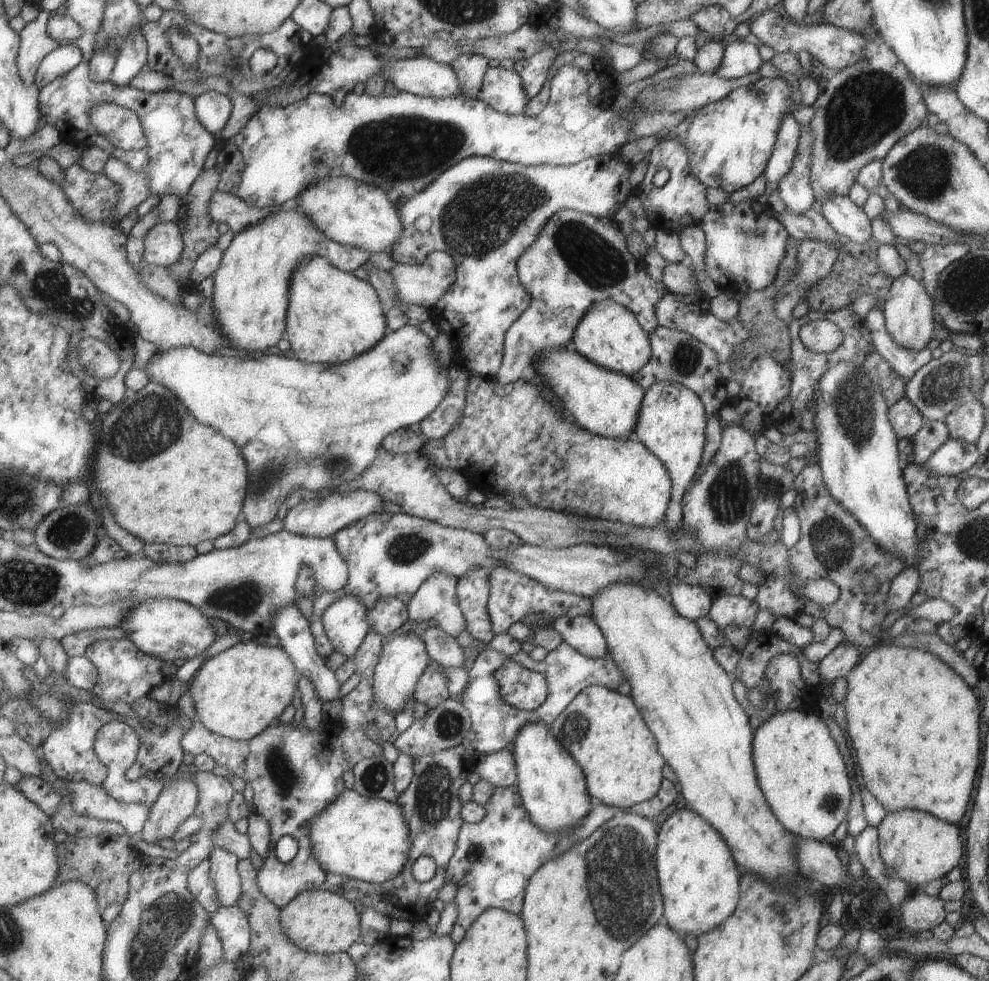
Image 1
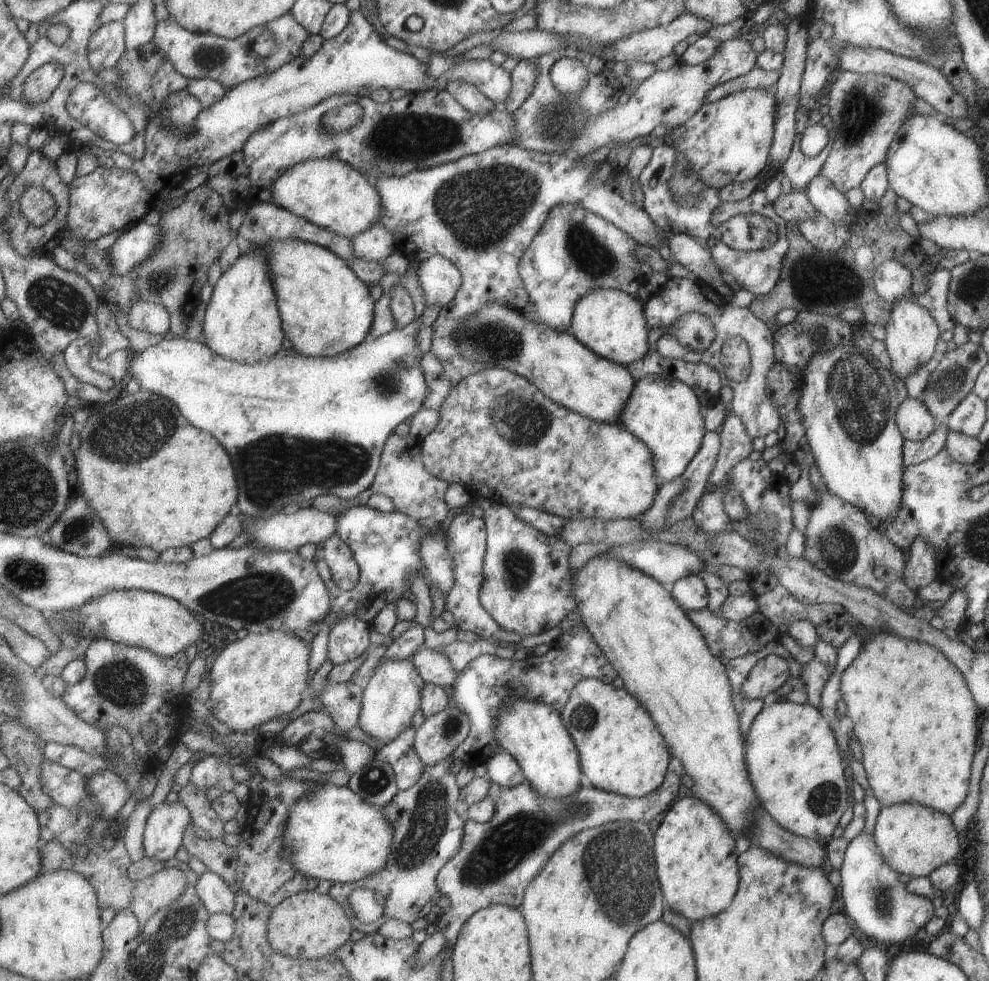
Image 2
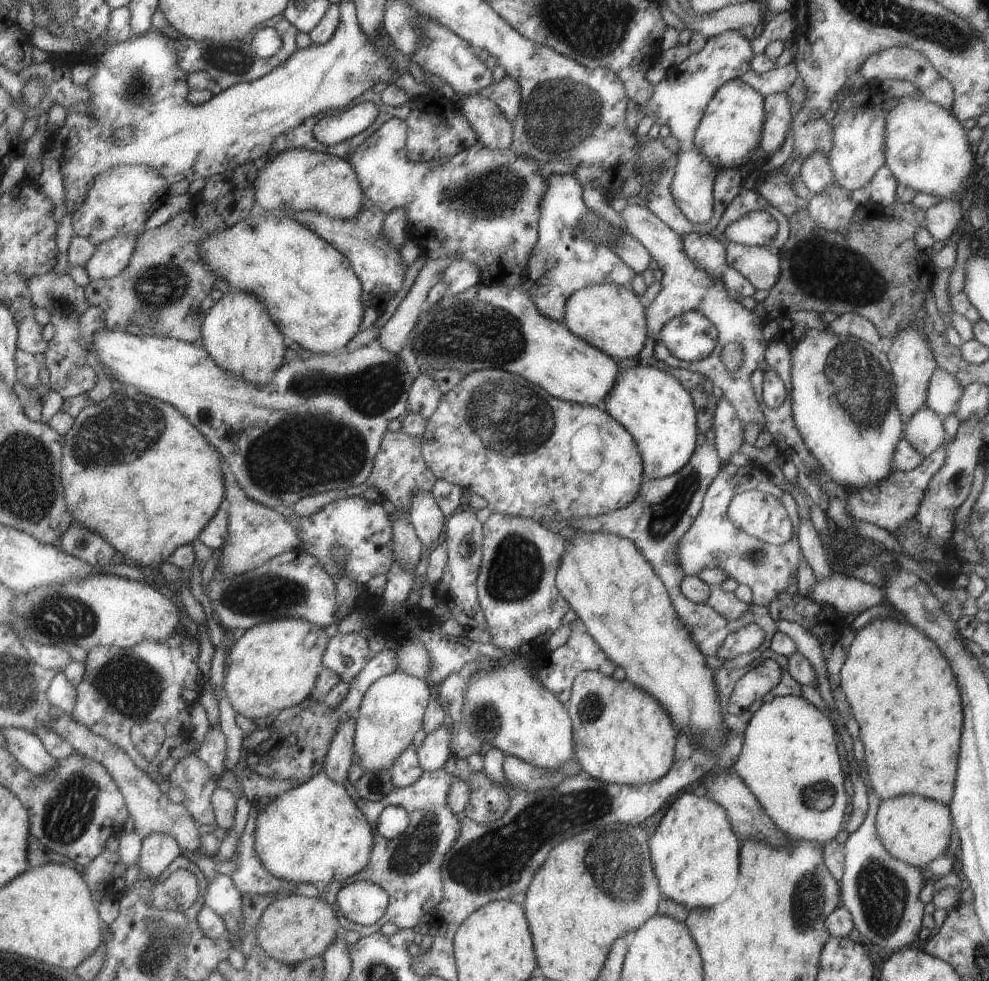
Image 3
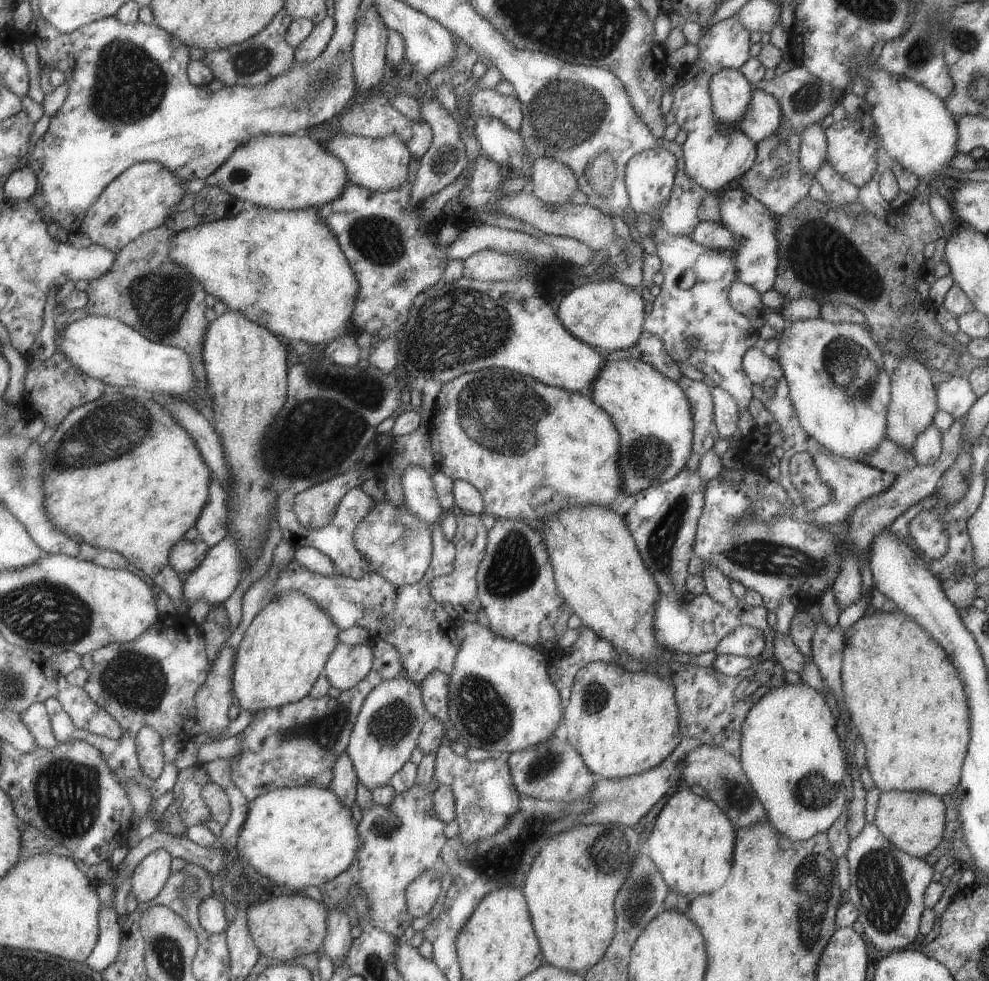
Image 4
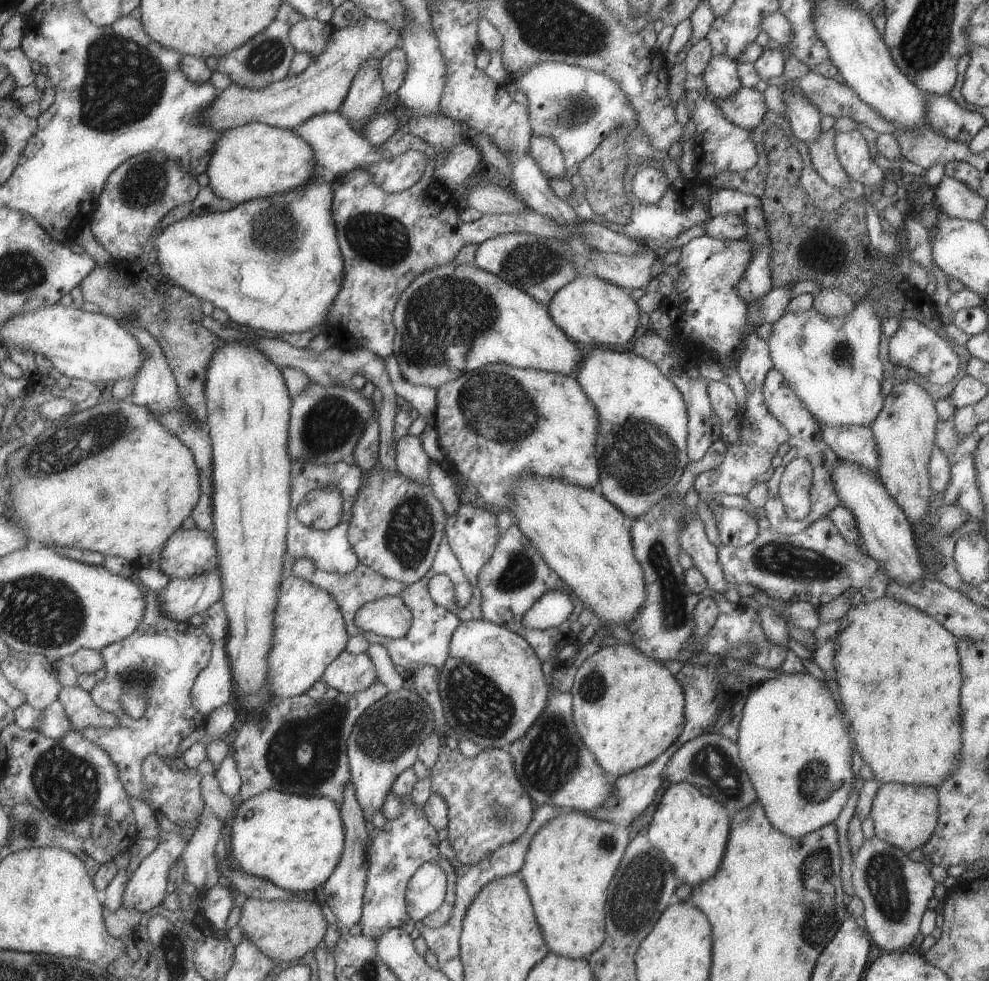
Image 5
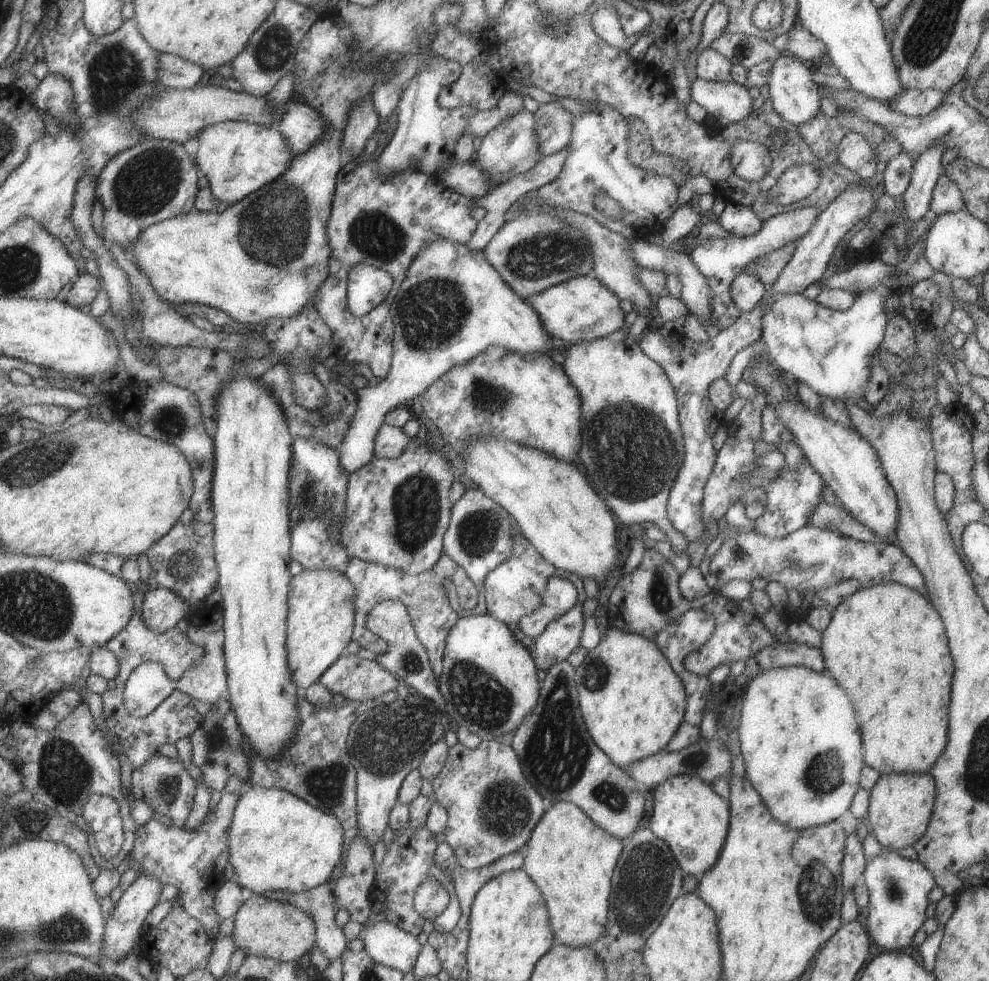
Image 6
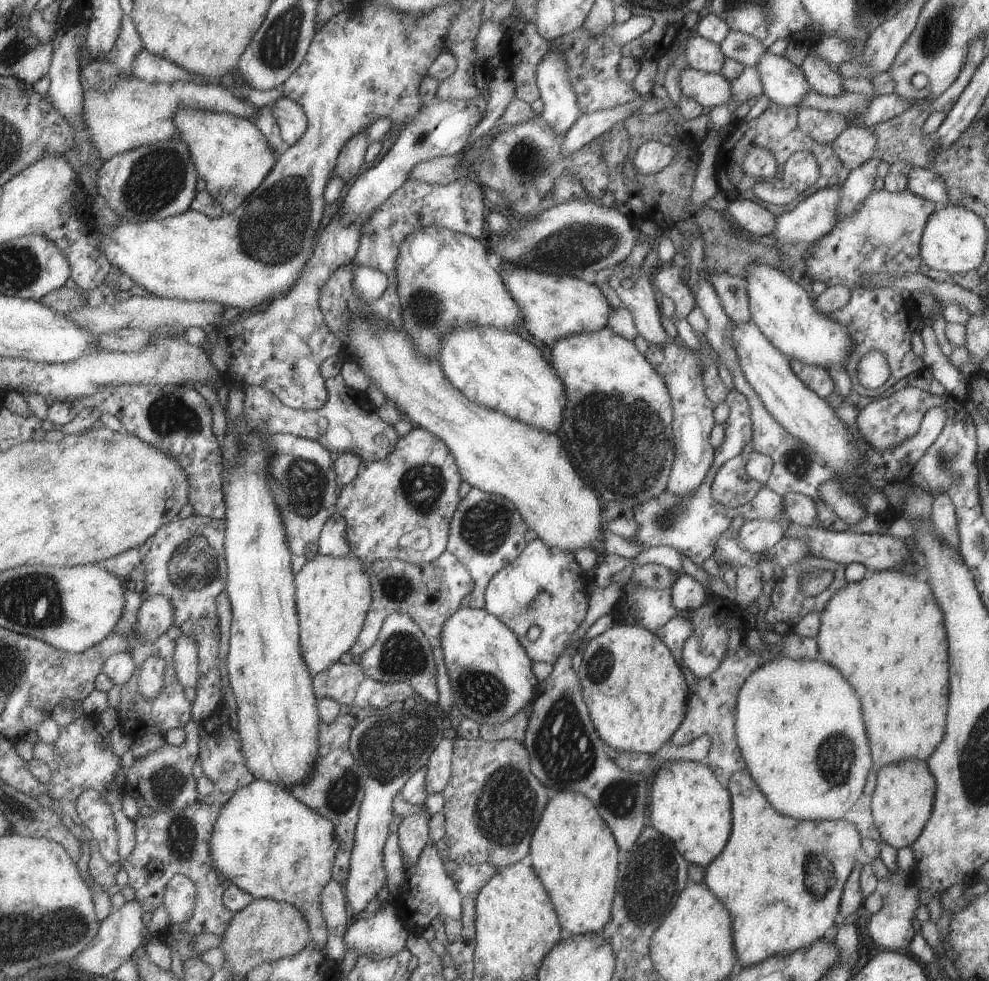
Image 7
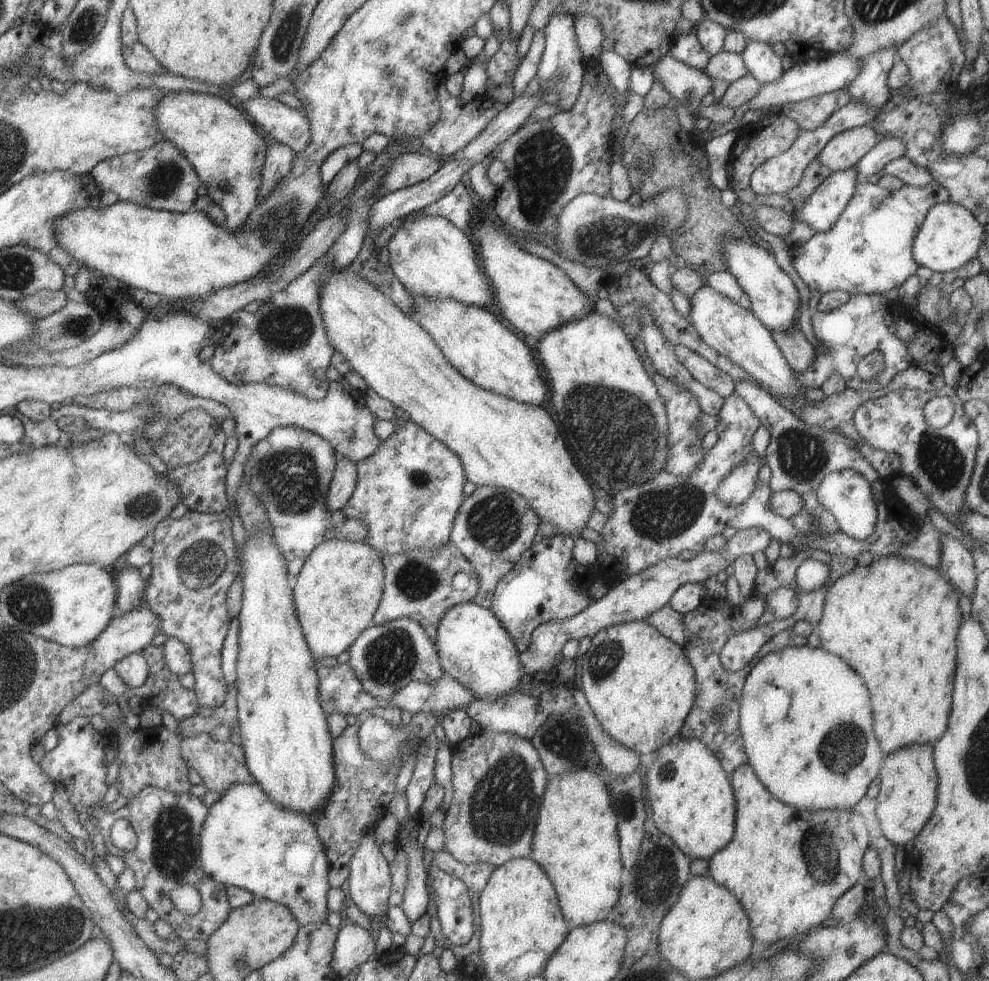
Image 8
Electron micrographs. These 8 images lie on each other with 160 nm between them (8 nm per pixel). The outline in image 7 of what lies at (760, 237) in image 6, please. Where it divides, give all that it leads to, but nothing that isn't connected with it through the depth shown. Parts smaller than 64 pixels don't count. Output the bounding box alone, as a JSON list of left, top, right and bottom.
[772,185,840,247]

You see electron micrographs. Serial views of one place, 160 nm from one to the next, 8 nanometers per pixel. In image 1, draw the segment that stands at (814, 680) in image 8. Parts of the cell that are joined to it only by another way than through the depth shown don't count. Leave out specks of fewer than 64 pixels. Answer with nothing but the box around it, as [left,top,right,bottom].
[751,710,852,842]

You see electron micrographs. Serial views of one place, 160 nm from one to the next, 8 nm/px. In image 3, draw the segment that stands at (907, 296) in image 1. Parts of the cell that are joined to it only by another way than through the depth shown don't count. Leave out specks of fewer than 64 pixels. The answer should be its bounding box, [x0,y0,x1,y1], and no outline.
[886,327,936,426]

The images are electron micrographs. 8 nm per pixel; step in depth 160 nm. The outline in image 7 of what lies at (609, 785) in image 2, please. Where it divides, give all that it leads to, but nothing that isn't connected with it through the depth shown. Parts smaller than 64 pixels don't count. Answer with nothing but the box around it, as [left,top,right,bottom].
[578,624,688,756]

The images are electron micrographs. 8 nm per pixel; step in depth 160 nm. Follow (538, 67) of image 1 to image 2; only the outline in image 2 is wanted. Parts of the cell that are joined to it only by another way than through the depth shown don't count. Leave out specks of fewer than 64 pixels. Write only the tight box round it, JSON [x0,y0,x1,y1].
[500,59,536,114]

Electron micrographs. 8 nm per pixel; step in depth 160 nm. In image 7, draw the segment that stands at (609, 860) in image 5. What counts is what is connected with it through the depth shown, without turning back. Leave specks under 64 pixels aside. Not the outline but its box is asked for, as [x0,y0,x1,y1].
[529,791,618,935]

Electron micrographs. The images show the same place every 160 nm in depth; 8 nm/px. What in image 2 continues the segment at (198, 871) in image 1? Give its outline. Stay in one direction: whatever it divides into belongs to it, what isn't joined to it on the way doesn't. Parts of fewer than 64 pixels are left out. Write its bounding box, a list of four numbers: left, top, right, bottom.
[195,872,235,915]

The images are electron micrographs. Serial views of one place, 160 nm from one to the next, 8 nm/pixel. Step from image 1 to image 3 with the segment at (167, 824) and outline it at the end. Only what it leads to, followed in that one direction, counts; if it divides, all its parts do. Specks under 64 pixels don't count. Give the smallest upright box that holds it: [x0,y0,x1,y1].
[138,833,180,882]

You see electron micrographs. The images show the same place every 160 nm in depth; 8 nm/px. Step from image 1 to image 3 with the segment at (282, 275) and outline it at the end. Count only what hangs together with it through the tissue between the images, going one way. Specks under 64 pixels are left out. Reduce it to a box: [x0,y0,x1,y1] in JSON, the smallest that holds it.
[200,291,283,385]

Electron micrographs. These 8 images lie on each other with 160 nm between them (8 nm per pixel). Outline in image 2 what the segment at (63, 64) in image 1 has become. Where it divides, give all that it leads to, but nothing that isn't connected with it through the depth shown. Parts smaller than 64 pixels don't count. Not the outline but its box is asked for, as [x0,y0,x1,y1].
[22,61,63,105]

